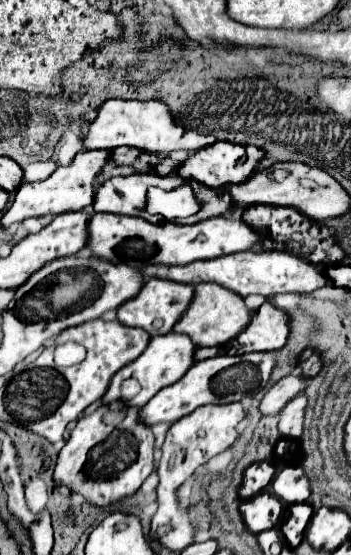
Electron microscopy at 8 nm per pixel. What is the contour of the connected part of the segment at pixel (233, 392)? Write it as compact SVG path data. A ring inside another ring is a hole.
M254 352L242 356L216 356L202 362L196 362L176 384L162 388L146 406L140 408L140 422L154 426L160 422L176 422L200 406L206 404L232 404L242 400L254 390L254 394L266 386L270 372L274 368L274 352ZM218 380L218 394L216 390Z

